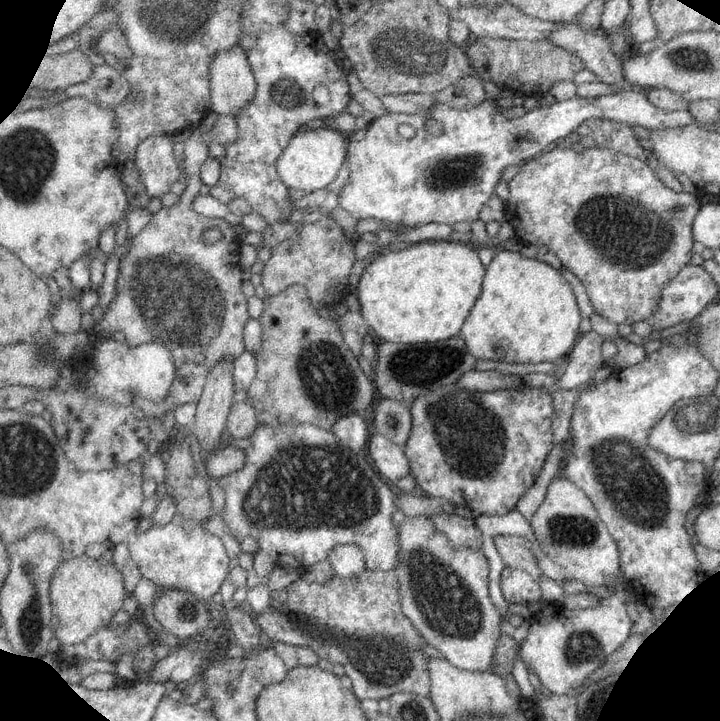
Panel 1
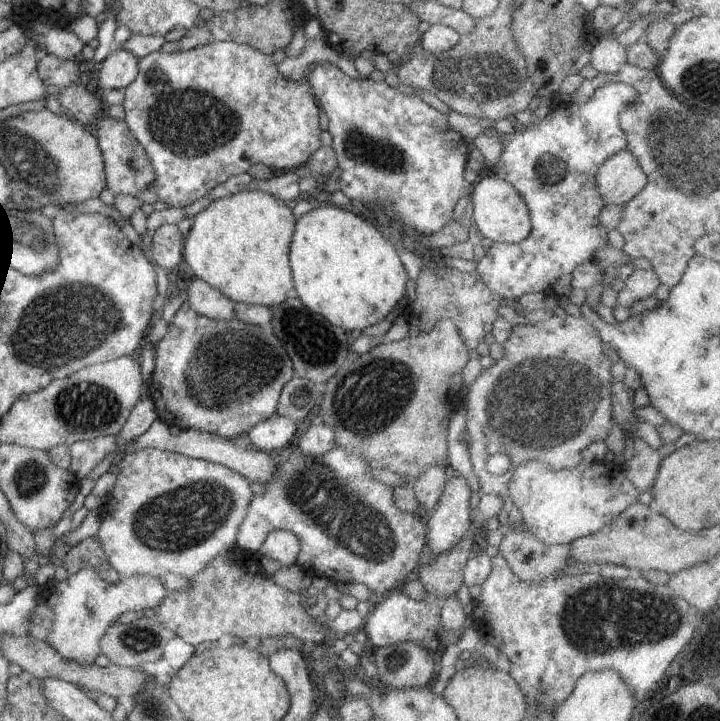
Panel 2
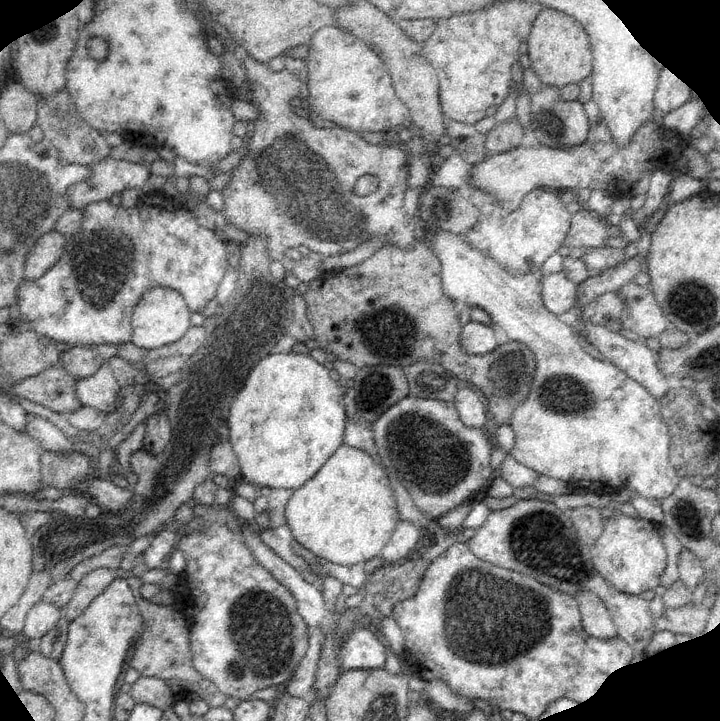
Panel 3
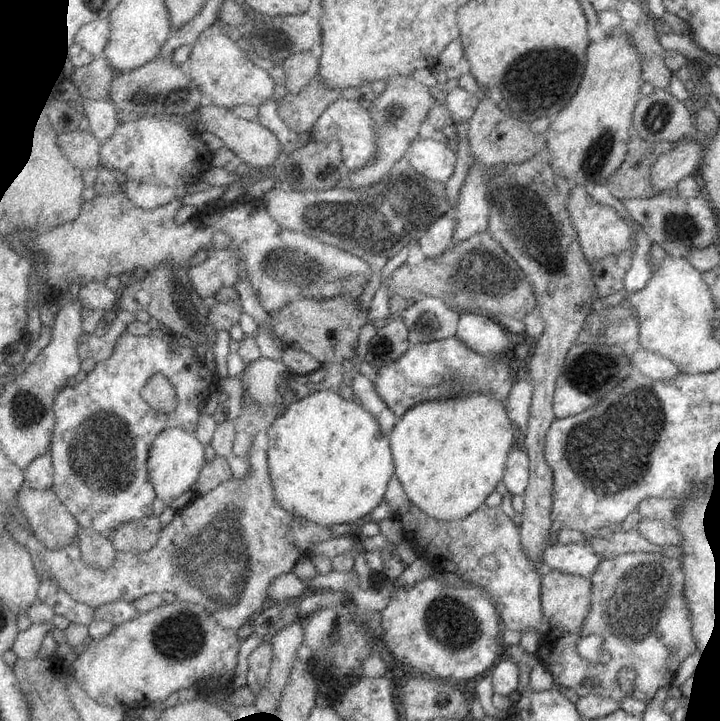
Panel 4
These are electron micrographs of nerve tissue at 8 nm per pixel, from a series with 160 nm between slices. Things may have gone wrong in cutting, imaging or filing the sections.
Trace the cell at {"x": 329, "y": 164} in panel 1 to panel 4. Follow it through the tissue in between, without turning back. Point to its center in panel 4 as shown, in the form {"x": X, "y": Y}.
{"x": 176, "y": 457}

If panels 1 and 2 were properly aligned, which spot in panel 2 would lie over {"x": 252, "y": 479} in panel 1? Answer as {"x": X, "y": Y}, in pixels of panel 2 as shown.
{"x": 393, "y": 517}

